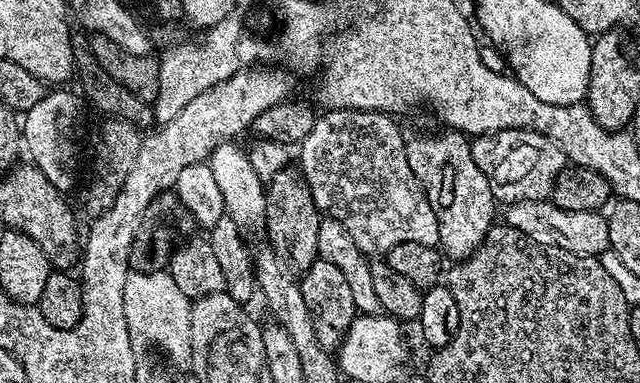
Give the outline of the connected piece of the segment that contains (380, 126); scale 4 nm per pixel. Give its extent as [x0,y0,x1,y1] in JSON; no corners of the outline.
[298,110,440,256]

